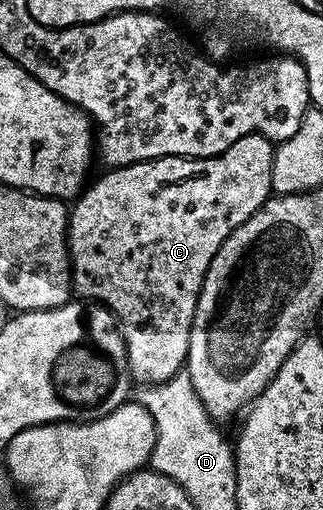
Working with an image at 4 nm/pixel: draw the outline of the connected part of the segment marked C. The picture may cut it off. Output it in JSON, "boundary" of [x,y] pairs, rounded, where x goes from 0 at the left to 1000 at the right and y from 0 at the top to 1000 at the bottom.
{"boundary":[[[777,261],[700,288],[700,296],[669,308],[489,308],[477,316],[430,316],[412,324],[375,324],[368,331],[334,331],[303,355],[288,353],[232,388],[211,422],[211,504],[223,524],[223,565],[238,584],[325,598],[359,622],[359,635],[384,659],[396,729],[412,749],[433,747],[437,757],[486,755],[573,722],[588,680],[588,641],[601,633],[601,610],[613,602],[613,578],[625,571],[638,531],[663,500],[675,500],[675,484],[700,476],[700,469],[740,441],[786,424],[845,376],[845,298],[845,278],[805,261]]]}

